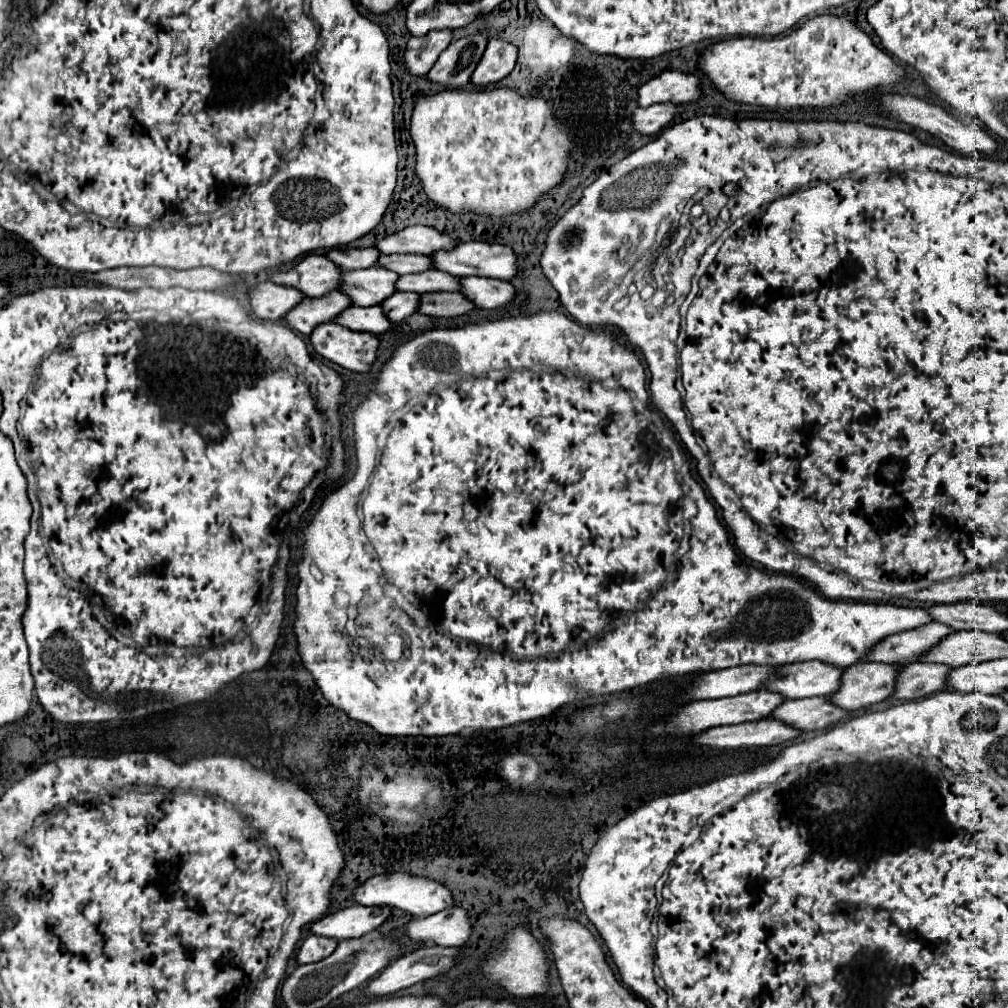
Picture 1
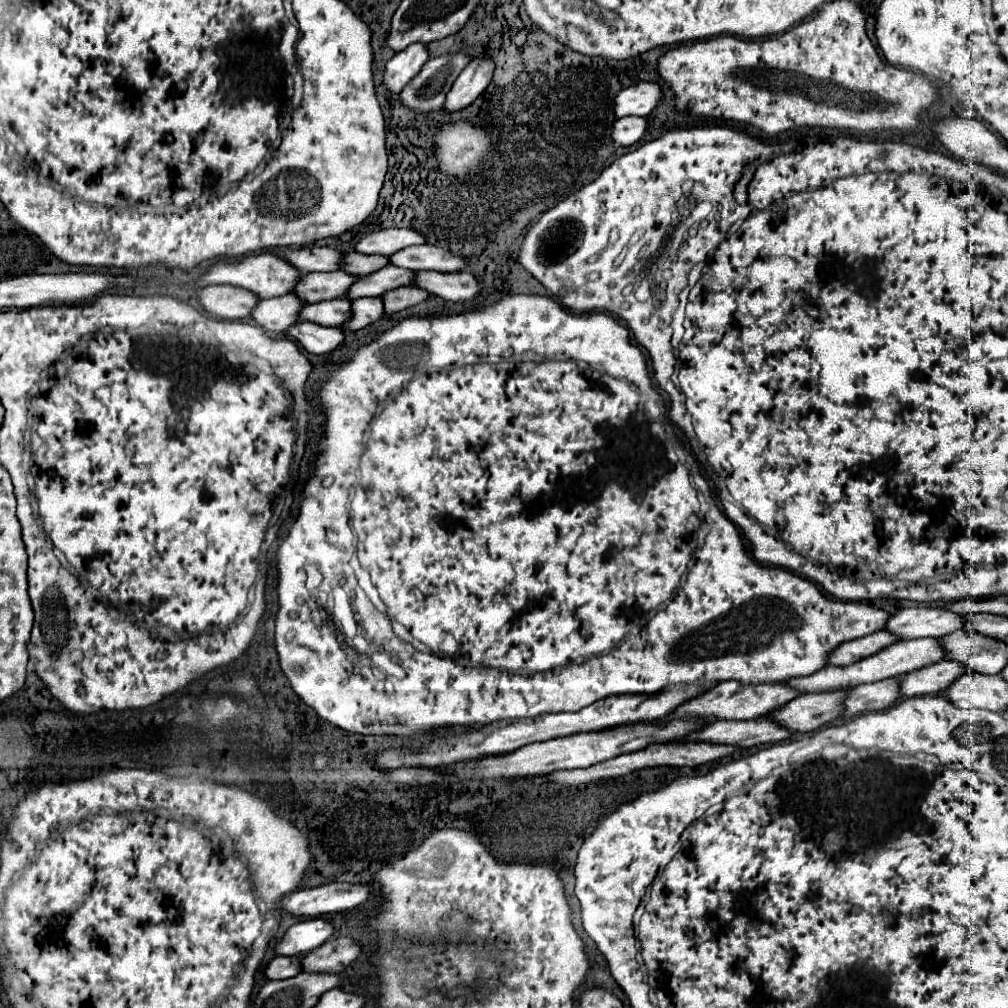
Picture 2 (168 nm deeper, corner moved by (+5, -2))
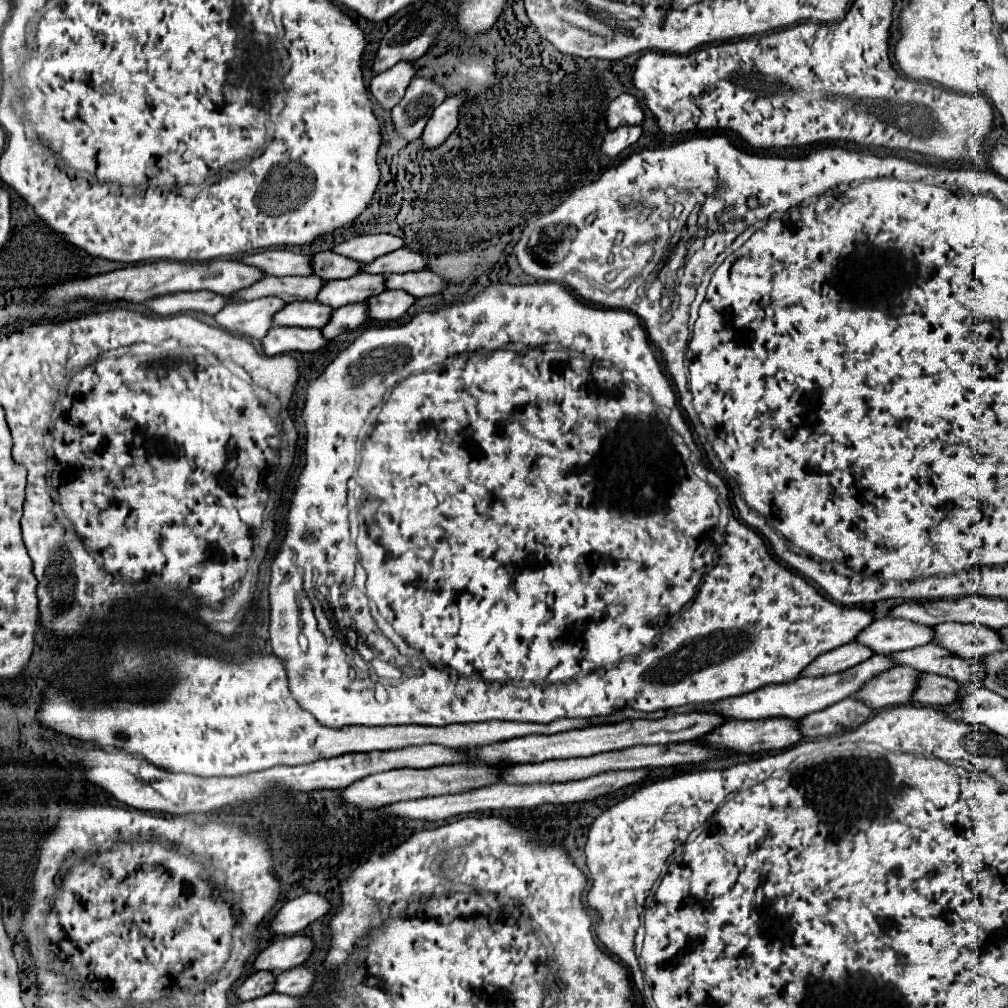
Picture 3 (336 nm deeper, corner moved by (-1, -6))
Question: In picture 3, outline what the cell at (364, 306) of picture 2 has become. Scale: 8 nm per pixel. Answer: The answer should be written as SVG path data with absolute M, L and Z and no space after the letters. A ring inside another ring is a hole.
M363 302L347 304L347 306L331 312L331 320L323 326L321 334L323 334L323 338L333 340L335 336L339 336L343 332L361 326L365 320L367 320L367 306Z

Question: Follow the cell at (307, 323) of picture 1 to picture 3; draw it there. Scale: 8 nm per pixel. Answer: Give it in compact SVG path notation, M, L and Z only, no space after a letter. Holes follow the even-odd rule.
M259 298L251 302L231 302L221 308L213 318L215 322L235 334L249 338L263 338L273 326L273 312L281 310L285 304L279 298Z

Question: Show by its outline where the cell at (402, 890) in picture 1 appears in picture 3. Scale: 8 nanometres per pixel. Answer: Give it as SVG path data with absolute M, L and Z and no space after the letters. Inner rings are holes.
M303 894L295 900L289 900L277 916L271 920L269 930L273 936L293 936L305 930L311 922L323 918L329 912L331 904L317 894Z

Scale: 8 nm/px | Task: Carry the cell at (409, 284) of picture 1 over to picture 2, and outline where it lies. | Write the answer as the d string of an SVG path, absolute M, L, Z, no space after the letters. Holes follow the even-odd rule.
M387 266L379 272L373 272L369 276L363 276L359 282L355 282L347 294L349 300L363 298L363 296L383 296L385 292L401 286L415 286L415 272L409 272L405 268Z

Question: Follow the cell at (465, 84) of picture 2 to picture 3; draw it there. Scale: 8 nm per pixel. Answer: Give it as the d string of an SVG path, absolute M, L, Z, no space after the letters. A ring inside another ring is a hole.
M463 94L451 96L433 110L433 114L421 134L421 148L423 150L433 150L449 138L449 134L457 128L457 122L459 122L457 110L463 104L463 100L465 100Z

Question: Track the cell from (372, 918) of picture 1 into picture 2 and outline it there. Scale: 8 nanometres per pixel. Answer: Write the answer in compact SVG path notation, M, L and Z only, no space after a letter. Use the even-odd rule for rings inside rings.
M307 918L299 924L293 924L287 934L281 938L277 944L275 952L283 956L297 956L297 954L307 954L313 948L321 946L335 934L335 924L331 920L323 918Z

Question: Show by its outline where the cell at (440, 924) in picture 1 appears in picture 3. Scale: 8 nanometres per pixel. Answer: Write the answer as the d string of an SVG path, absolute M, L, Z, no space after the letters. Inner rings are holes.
M297 966L275 976L273 992L287 996L305 996L313 986L313 982L315 982L315 974L303 966Z

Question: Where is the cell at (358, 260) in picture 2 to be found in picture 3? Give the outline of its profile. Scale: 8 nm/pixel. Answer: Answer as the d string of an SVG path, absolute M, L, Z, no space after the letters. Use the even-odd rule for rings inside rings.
M319 252L311 258L311 268L313 274L323 278L323 280L335 280L335 278L347 278L347 276L355 276L361 270L363 264L345 258L341 254L335 252Z

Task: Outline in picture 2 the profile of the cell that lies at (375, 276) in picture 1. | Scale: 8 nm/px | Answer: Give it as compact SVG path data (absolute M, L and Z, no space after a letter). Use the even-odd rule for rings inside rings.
M345 270L335 272L311 272L303 274L295 294L303 298L305 302L323 302L323 300L335 300L345 298L345 292L359 280L359 276L353 276Z

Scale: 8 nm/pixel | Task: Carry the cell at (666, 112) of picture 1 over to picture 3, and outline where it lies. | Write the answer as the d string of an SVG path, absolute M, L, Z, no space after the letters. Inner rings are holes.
M621 126L613 132L607 132L607 136L603 136L601 152L607 154L609 158L615 158L627 146L635 144L639 140L639 136L641 136L641 126Z

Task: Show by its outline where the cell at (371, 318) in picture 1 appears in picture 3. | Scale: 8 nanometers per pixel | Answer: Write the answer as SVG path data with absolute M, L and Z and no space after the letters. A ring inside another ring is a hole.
M291 302L273 314L275 326L323 328L329 322L331 308L319 302Z

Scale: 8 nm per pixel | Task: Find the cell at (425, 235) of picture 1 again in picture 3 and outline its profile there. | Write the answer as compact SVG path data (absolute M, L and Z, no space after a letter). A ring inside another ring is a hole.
M369 234L369 236L355 236L347 242L341 242L333 248L333 252L357 260L361 264L367 264L369 260L375 260L383 254L403 248L403 244L405 242L393 234Z

